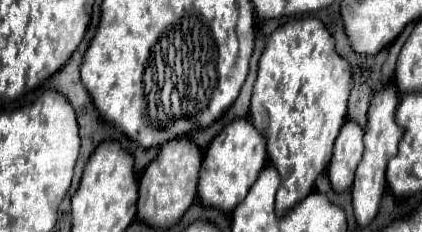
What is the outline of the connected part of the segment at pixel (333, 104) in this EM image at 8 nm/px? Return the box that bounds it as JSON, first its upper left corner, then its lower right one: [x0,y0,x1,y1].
[251,19,353,215]

